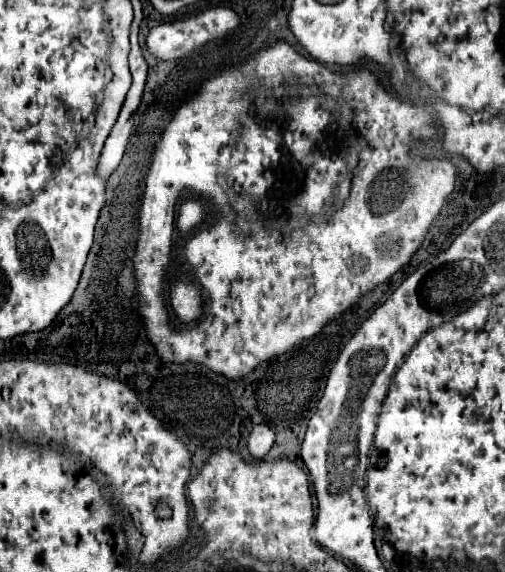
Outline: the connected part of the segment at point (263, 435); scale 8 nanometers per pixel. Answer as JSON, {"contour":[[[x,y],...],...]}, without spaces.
{"contour":[[[260,424],[250,432],[248,450],[254,458],[264,458],[268,454],[268,450],[272,448],[272,444],[274,444],[274,432],[268,426]]]}

